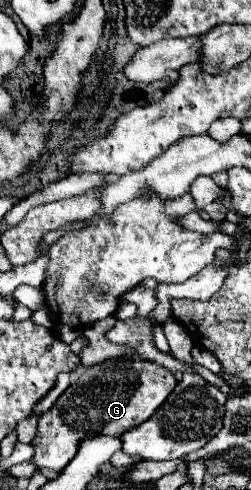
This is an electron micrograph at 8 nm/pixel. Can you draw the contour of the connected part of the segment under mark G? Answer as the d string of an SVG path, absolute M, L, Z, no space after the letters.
M110 358L84 368L76 382L72 382L54 402L54 406L38 418L38 430L32 442L36 454L32 462L38 468L62 472L78 452L84 438L102 434L120 438L130 428L146 422L170 396L174 386L174 376L164 366L148 360Z

